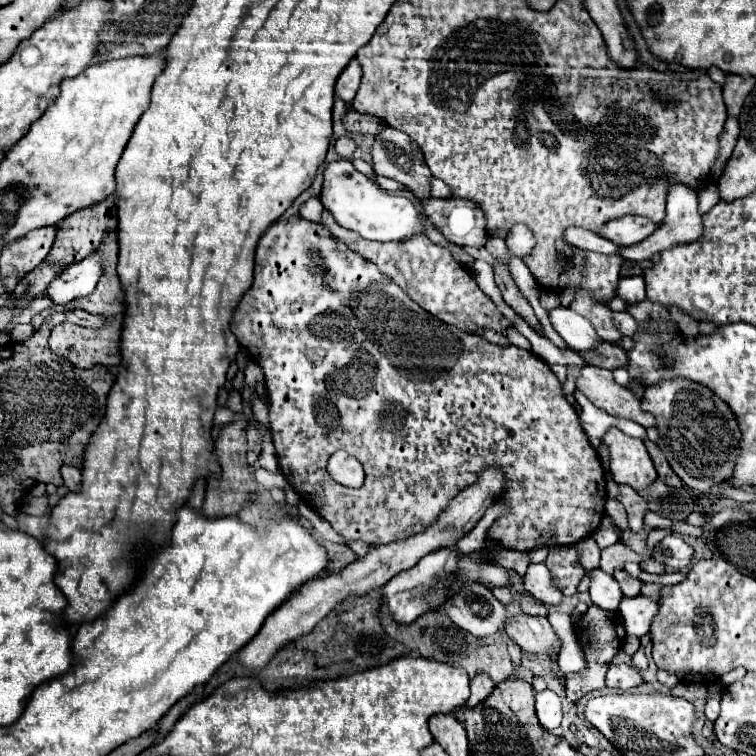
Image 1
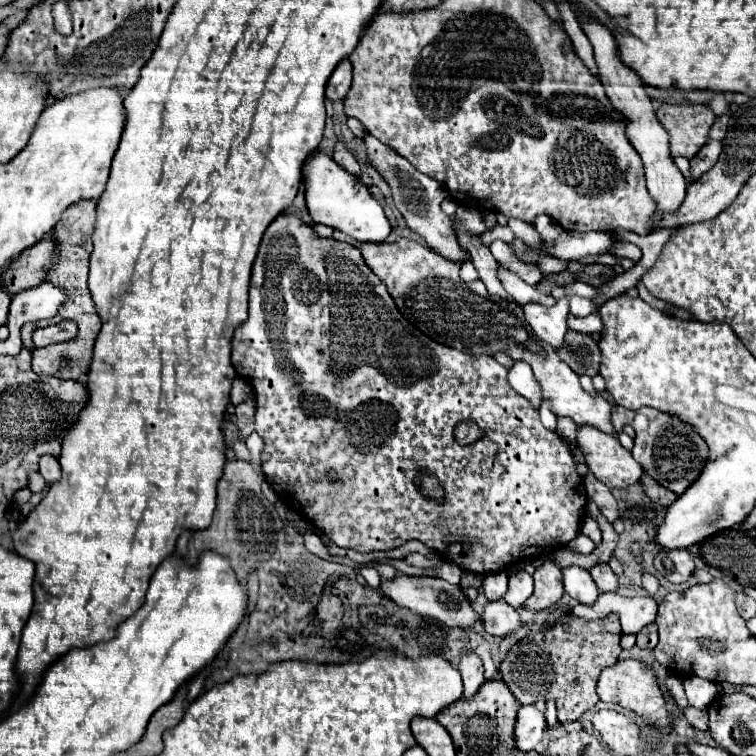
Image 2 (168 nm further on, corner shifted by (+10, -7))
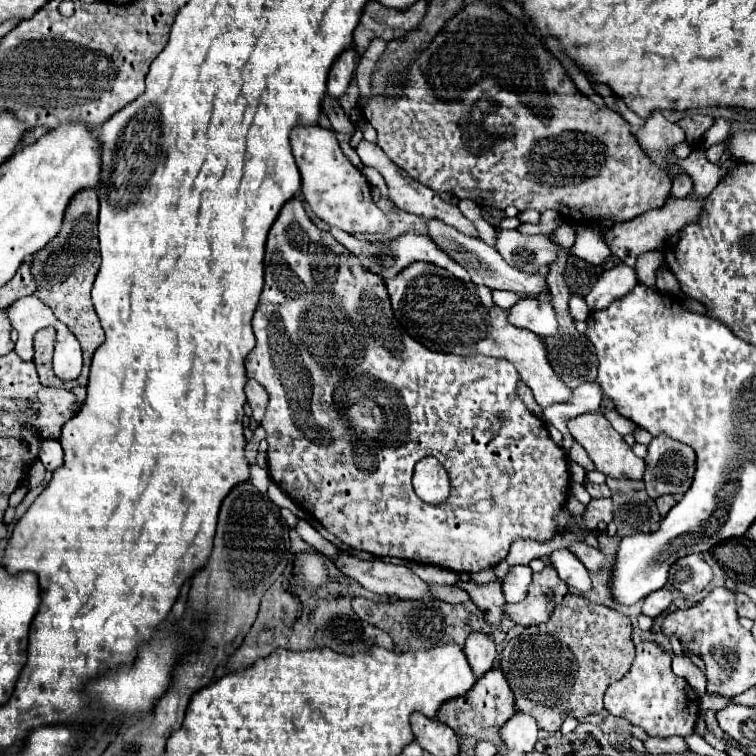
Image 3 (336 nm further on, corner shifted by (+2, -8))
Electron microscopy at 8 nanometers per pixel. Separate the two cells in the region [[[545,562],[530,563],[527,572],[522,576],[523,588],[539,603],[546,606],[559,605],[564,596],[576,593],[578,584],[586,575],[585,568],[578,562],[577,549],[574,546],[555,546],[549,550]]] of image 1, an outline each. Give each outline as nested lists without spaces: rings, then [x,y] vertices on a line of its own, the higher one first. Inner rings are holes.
[[[555,546],[549,550],[545,565],[551,572],[551,581],[564,596],[576,593],[578,584],[586,575],[578,562],[574,546]]]
[[[530,563],[522,576],[523,588],[539,603],[546,606],[559,605],[564,595],[551,581],[551,572],[545,563]]]

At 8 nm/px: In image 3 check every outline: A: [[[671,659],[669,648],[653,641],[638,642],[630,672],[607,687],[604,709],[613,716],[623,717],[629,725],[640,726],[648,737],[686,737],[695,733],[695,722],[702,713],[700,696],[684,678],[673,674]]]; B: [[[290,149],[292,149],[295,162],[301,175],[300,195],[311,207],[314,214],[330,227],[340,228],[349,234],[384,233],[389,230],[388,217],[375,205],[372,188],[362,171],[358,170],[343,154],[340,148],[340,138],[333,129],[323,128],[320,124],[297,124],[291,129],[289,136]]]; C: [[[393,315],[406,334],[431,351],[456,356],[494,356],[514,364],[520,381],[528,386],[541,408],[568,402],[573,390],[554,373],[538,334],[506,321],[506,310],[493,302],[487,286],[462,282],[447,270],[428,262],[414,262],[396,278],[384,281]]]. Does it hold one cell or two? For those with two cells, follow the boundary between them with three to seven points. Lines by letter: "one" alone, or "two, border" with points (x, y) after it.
A: one
B: one
C: one

